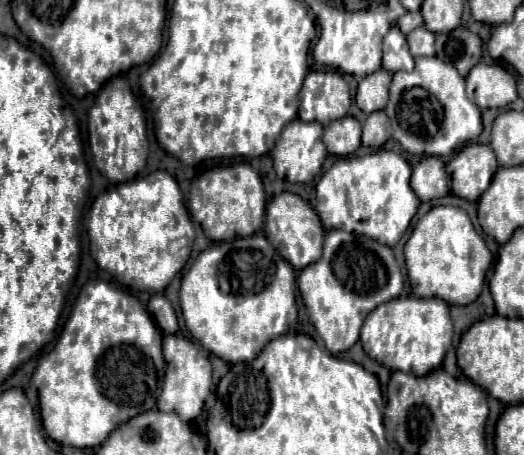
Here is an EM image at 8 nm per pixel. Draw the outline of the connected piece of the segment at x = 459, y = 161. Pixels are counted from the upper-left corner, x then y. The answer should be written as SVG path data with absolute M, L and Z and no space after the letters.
M469 144L447 164L453 194L469 202L479 200L491 184L495 170L495 152L487 144Z

